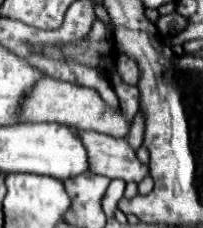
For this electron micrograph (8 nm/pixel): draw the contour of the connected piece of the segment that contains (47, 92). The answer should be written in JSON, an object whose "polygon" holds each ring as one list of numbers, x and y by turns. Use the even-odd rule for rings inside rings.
{"polygon":[[43,78,39,84,35,84,35,88,31,88,31,92,27,92,27,100,23,100,23,122,55,122,75,130,103,132,115,138,123,138,129,132,129,122,125,120,123,112,111,110,93,88,51,78]]}

